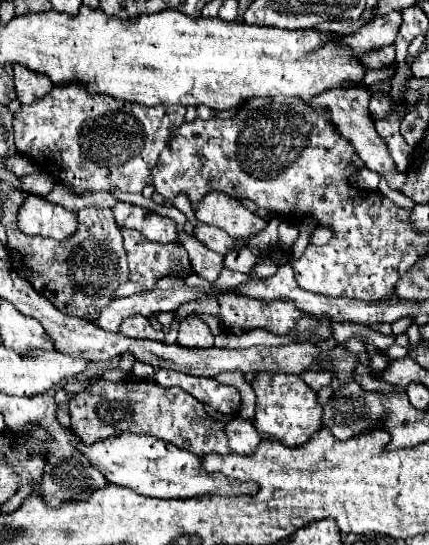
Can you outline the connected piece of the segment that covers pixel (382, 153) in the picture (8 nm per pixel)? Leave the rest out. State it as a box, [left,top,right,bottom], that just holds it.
[307,87,407,191]

